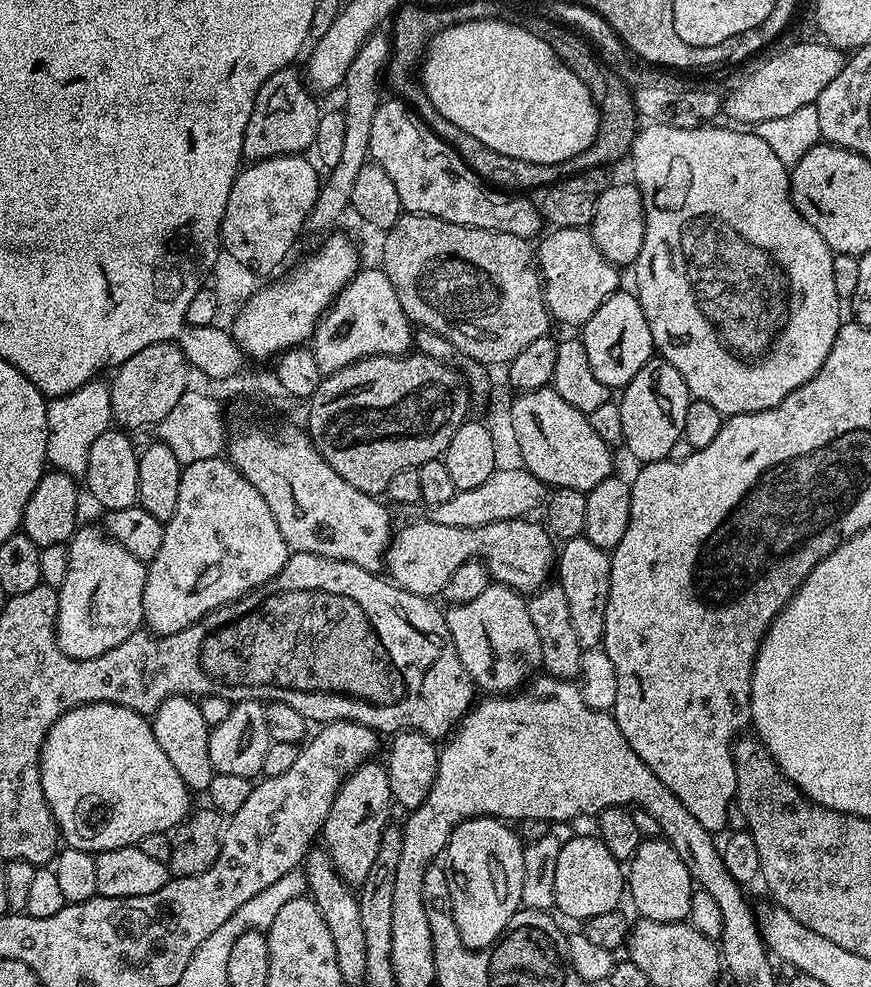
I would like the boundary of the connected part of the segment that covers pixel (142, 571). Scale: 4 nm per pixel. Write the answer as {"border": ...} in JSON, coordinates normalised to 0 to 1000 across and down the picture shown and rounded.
{"border":[[[88,534],[83,546],[78,548],[80,578],[76,578],[76,590],[67,598],[67,626],[64,627],[64,645],[67,655],[76,664],[87,669],[102,669],[131,659],[131,655],[147,651],[149,642],[162,639],[165,632],[163,602],[168,594],[170,576],[166,568],[154,565],[135,548],[123,539],[110,535]]]}

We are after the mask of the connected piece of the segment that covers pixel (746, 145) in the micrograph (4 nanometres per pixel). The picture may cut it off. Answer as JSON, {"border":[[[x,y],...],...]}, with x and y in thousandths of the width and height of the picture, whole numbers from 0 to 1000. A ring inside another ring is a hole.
{"border":[[[744,126],[730,135],[730,142],[726,145],[723,155],[727,178],[724,181],[737,197],[742,237],[737,243],[737,253],[728,268],[730,275],[728,295],[735,303],[737,318],[742,318],[742,326],[746,326],[746,338],[752,356],[765,367],[769,367],[769,371],[774,371],[778,379],[783,379],[791,402],[815,407],[820,415],[824,415],[835,424],[884,415],[893,411],[908,397],[930,387],[930,383],[935,383],[935,379],[944,375],[944,369],[948,367],[948,361],[958,351],[958,342],[967,327],[964,321],[967,305],[958,292],[955,252],[946,244],[944,237],[939,237],[939,233],[935,233],[935,229],[930,229],[930,225],[925,225],[925,221],[921,221],[918,214],[909,208],[906,167],[900,166],[898,160],[893,160],[893,156],[889,156],[889,152],[884,152],[884,148],[879,148],[879,144],[875,144],[875,140],[868,138],[867,133],[851,132],[845,128],[822,129],[775,130]]]}

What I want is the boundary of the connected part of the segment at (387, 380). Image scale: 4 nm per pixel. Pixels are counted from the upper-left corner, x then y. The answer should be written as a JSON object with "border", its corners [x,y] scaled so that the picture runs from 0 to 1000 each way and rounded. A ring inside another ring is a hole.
{"border":[[[481,359],[421,361],[419,365],[406,367],[383,379],[371,382],[367,390],[361,395],[357,404],[351,409],[354,411],[351,437],[358,443],[358,450],[370,460],[372,467],[393,484],[397,484],[397,488],[402,488],[402,492],[406,492],[406,496],[416,496],[423,503],[435,504],[437,501],[444,499],[448,492],[448,484],[452,484],[452,480],[457,480],[460,476],[466,476],[467,474],[482,474],[489,468],[509,463],[510,457],[517,452],[517,444],[521,444],[521,440],[526,440],[526,432],[530,432],[533,427],[538,425],[537,405],[540,406],[540,394],[533,388],[532,381],[518,368]]]}

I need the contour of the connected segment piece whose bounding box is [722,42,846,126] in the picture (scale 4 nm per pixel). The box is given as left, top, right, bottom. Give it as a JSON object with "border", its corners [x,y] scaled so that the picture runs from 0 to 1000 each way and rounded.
{"border":[[[940,43],[941,45],[909,45],[906,49],[900,49],[897,53],[891,53],[886,58],[883,59],[878,65],[873,65],[845,90],[842,91],[837,97],[832,96],[829,101],[829,113],[834,119],[837,118],[837,123],[844,124],[850,128],[867,128],[870,124],[884,124],[884,120],[902,120],[902,116],[912,116],[912,111],[921,111],[921,107],[927,105],[936,105],[939,95],[944,95],[944,91],[948,91],[948,87],[953,87],[953,83],[958,83],[958,79],[962,79],[962,75],[967,71],[969,62],[971,60],[970,54],[963,49],[955,48],[954,45],[949,43]]]}

